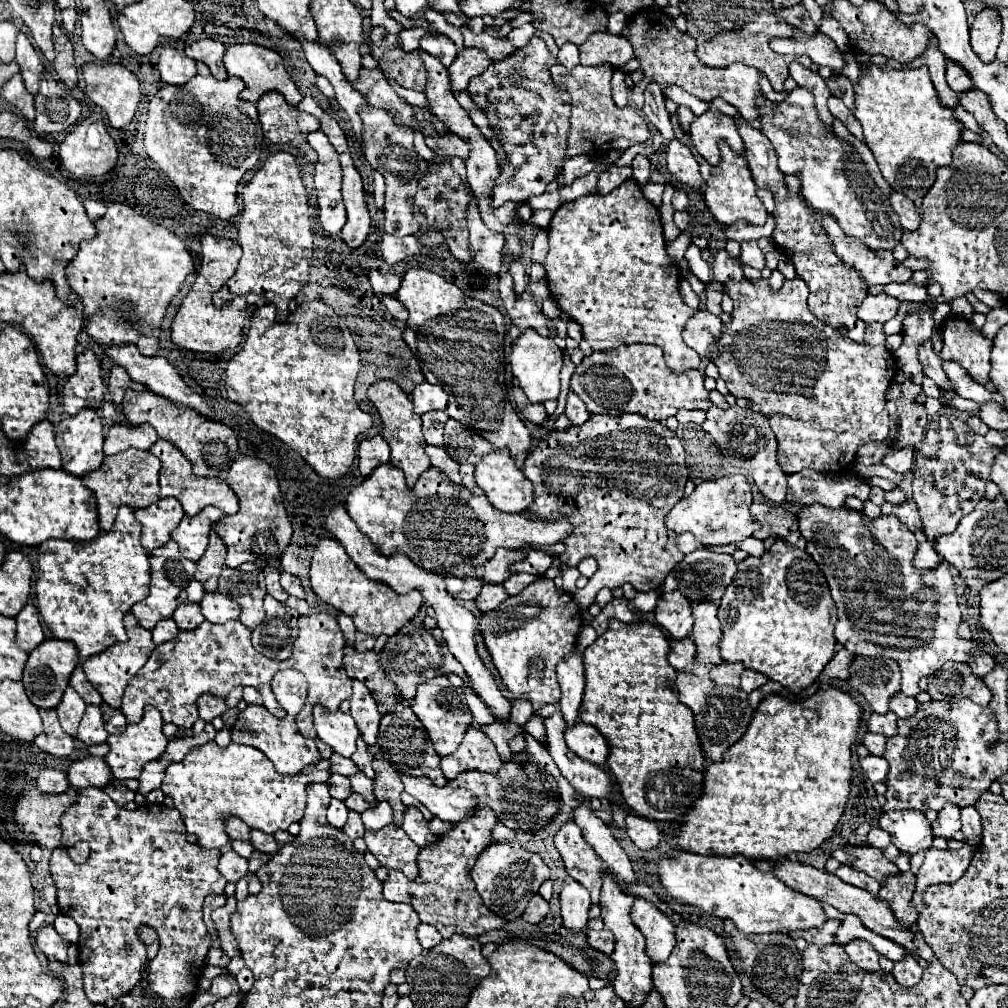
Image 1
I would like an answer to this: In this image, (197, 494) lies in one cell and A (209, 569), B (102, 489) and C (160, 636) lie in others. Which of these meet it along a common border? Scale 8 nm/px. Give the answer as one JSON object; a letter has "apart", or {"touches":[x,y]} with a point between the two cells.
{"A":"apart","B":{"touches":[159,470]},"C":"apart"}

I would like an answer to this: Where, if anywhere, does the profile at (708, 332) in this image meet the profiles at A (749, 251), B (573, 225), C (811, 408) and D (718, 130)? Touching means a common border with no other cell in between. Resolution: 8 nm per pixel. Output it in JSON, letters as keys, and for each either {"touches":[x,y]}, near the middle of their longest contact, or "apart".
{"A":"apart","B":{"touches":[684,340]},"C":{"touches":[721,333]},"D":"apart"}

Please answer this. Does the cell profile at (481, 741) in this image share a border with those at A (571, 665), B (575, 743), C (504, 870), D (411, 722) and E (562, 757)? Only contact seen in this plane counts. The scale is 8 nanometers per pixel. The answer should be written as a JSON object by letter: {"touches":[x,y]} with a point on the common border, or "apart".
{"A":"apart","B":"apart","C":"apart","D":{"touches":[442,770]},"E":"apart"}

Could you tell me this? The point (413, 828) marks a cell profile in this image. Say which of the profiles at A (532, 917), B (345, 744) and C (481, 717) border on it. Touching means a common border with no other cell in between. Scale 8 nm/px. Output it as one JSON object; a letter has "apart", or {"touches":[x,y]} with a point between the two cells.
{"A":"apart","B":"apart","C":"apart"}

